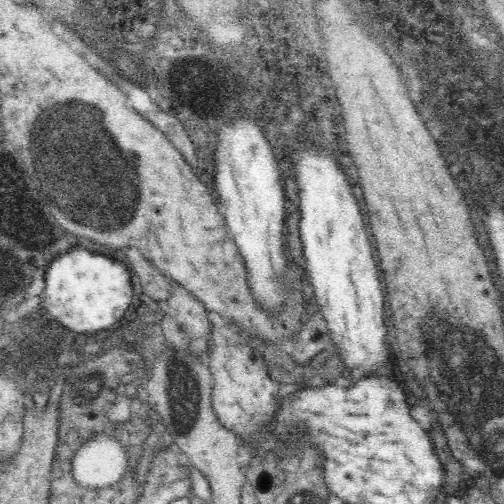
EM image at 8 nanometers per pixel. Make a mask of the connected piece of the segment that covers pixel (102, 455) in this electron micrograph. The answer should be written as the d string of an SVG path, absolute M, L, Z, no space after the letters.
M112 434L92 435L72 457L72 476L88 489L114 488L128 468L128 451Z

